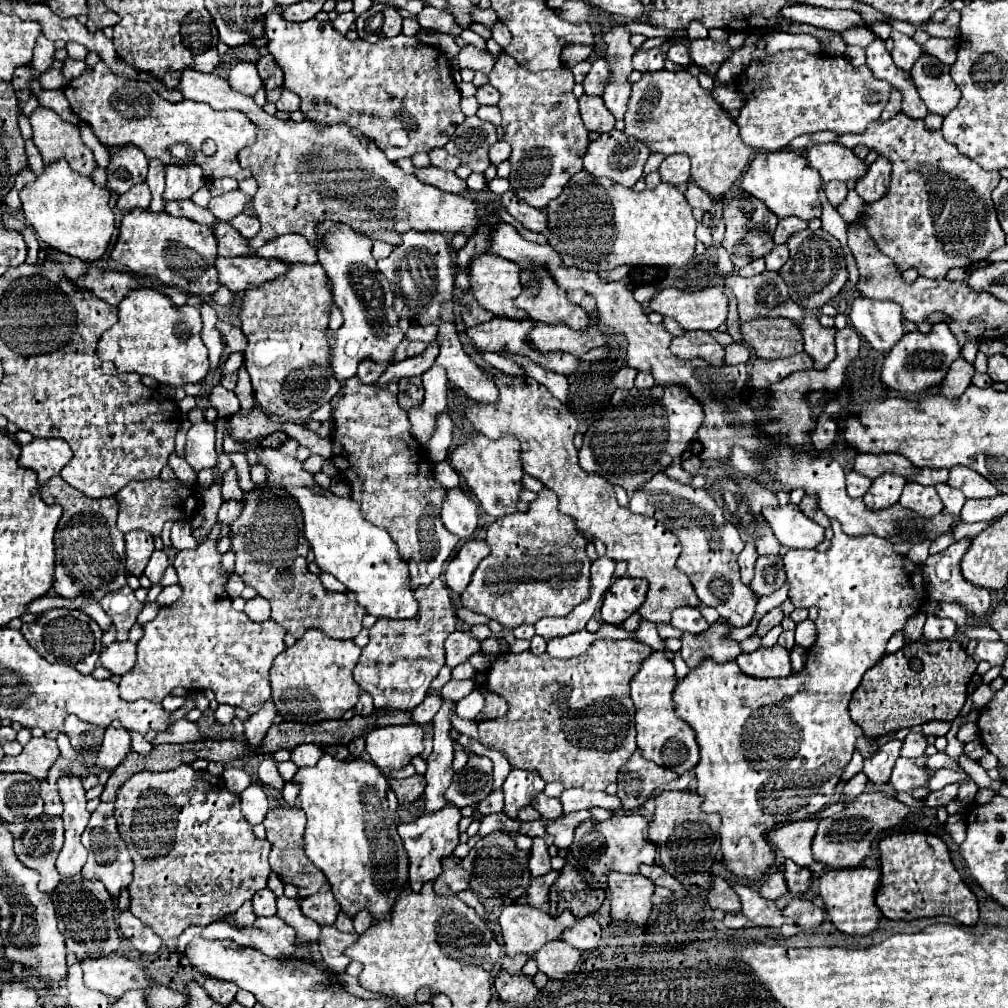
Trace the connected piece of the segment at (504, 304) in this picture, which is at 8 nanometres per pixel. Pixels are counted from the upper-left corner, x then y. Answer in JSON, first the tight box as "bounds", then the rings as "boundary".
{"bounds":[470,252,528,318],"boundary":[[[484,252],[480,256],[476,256],[470,262],[470,286],[472,286],[472,294],[474,298],[480,302],[480,306],[484,306],[486,310],[494,312],[494,316],[506,316],[506,318],[528,318],[524,312],[520,312],[520,308],[514,304],[516,296],[522,292],[522,284],[520,284],[520,268],[518,264],[512,264],[500,256],[494,256],[492,252]]]}

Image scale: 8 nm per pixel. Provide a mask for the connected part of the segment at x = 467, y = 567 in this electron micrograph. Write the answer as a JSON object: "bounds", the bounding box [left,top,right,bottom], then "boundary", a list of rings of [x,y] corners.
{"bounds":[444,540,490,594],"boundary":[[[486,540],[464,542],[446,568],[446,574],[444,574],[446,584],[454,592],[460,594],[468,586],[468,580],[470,580],[472,572],[476,570],[476,566],[480,564],[480,560],[486,558],[488,554],[490,554],[490,546]]]}

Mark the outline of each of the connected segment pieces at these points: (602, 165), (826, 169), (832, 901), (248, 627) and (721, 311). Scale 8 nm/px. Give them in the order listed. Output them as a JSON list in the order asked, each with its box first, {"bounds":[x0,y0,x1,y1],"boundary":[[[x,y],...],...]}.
[{"bounds":[584,130,650,188],"boundary":[[[612,130],[590,142],[584,154],[584,170],[594,176],[606,176],[614,182],[632,188],[644,174],[644,164],[650,150],[640,140]]]},{"bounds":[806,144,868,182],"boundary":[[[816,144],[806,148],[806,158],[816,168],[824,182],[830,180],[860,180],[868,172],[868,164],[850,148],[840,144]]]},{"bounds":[818,866,880,934],"boundary":[[[856,866],[856,868],[840,868],[828,870],[818,878],[818,894],[824,900],[830,922],[846,934],[870,934],[880,920],[880,910],[874,902],[874,892],[878,888],[880,872],[876,868]]]},{"bounds":[120,538,286,714],"boundary":[[[206,538],[194,550],[180,550],[174,558],[174,570],[178,574],[178,586],[182,588],[182,596],[178,602],[160,608],[158,616],[144,624],[144,636],[136,644],[136,664],[132,670],[120,676],[120,696],[124,700],[146,698],[152,702],[162,702],[172,688],[182,686],[186,690],[212,690],[216,694],[218,704],[242,706],[248,714],[258,712],[264,702],[270,698],[270,680],[268,670],[272,660],[286,650],[284,636],[286,630],[271,618],[266,622],[252,622],[244,612],[238,612],[230,604],[230,596],[226,592],[226,584],[230,574],[222,572],[220,566],[222,554],[218,552],[218,542]]]},{"bounds":[650,286,728,330],"boundary":[[[722,286],[686,292],[664,288],[650,300],[650,310],[674,318],[684,330],[718,330],[726,322],[728,298]]]}]

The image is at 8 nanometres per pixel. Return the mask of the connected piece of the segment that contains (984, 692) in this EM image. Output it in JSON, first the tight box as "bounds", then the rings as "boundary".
{"bounds":[974,684,992,708],"boundary":[[[982,684],[982,686],[978,686],[978,688],[974,690],[974,702],[976,702],[980,708],[986,706],[990,698],[992,698],[992,692],[990,692],[990,688],[988,688],[986,684]]]}

